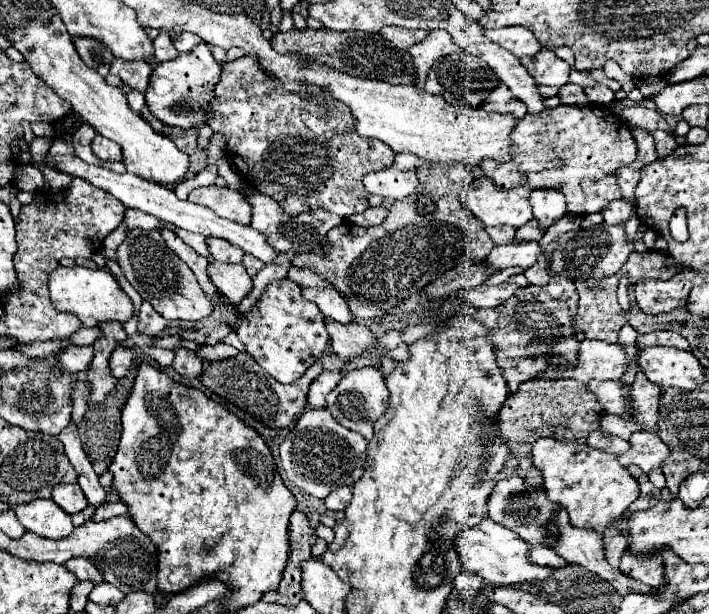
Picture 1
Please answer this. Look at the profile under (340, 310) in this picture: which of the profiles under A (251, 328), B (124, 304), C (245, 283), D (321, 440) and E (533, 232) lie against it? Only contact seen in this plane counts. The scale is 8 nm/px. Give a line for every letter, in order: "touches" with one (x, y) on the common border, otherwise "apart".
A: touches (312, 302)
B: apart
C: apart
D: apart
E: apart

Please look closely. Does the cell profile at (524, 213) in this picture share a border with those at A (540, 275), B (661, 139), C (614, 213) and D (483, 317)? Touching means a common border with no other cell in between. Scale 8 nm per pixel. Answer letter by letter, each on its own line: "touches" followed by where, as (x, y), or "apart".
A: apart
B: apart
C: apart
D: apart

